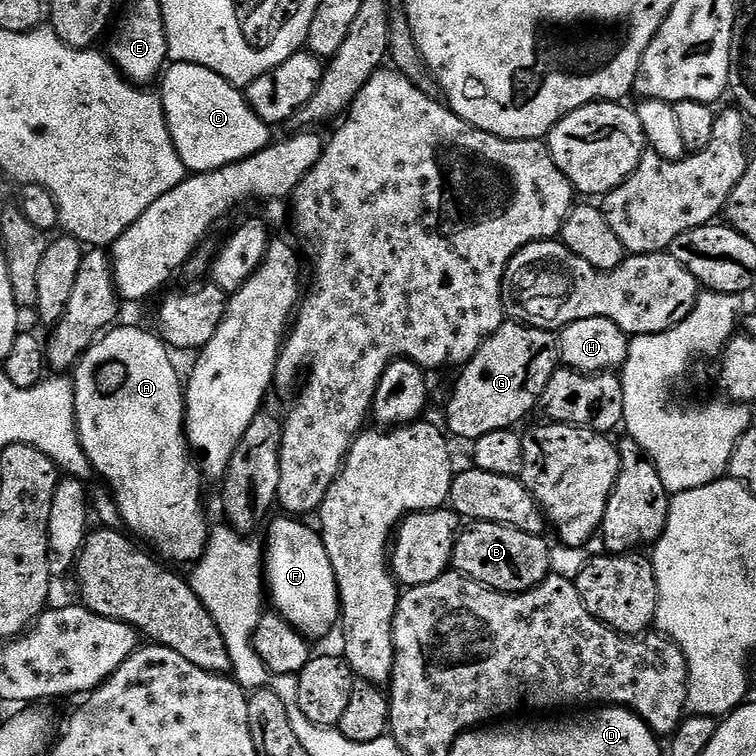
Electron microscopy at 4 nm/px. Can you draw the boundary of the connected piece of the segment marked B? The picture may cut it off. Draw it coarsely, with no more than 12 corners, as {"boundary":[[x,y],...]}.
{"boundary":[[472,522],[451,567],[496,592],[529,592],[551,547],[505,524]]}

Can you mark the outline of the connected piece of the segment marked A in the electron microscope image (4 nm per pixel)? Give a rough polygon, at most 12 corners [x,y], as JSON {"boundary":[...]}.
{"boundary":[[116,326],[74,369],[77,431],[129,533],[204,557],[186,384]]}

